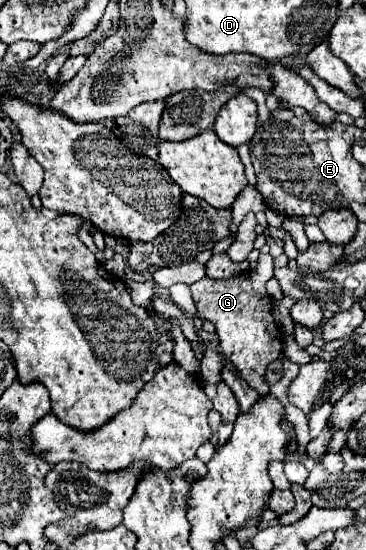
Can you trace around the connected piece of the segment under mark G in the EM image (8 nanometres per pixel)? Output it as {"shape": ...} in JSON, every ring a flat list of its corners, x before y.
{"shape":[[260,254,256,268,250,268,230,280,202,278,192,284,192,298,196,302,196,314,216,326,220,338,220,352,234,364,240,378,244,378,258,394,268,394,266,368,272,360,282,356,282,334,272,318,272,298,266,292,266,282,274,274,274,262,270,254]]}

